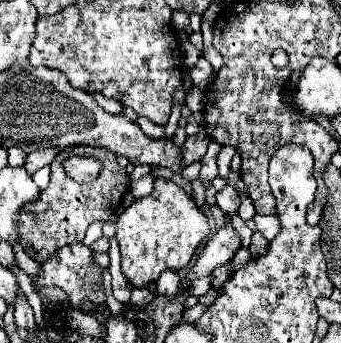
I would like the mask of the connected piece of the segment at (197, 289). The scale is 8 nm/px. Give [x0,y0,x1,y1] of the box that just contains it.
[191,275,213,295]

